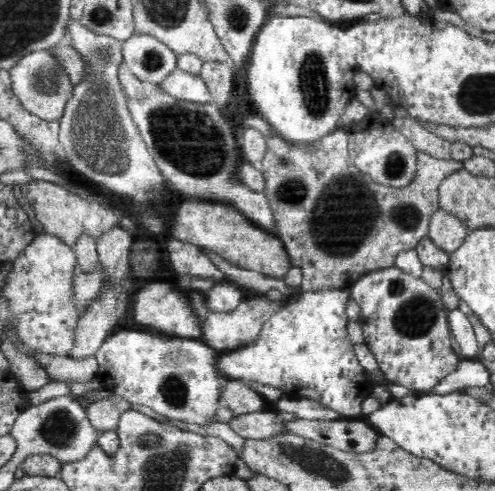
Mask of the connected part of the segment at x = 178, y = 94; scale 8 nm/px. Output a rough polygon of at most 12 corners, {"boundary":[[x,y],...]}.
{"boundary":[[174,70],[158,87],[172,97],[212,102],[202,76]]}

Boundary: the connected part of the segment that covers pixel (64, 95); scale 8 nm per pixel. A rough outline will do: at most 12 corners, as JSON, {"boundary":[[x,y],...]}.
{"boundary":[[50,49],[9,70],[23,108],[60,121],[75,86]]}

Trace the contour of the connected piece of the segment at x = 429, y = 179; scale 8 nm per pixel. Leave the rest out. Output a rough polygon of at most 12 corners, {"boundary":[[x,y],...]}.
{"boundary":[[410,114],[400,188],[355,168],[347,131],[266,137],[264,194],[302,292],[349,289],[427,236],[472,146]]}

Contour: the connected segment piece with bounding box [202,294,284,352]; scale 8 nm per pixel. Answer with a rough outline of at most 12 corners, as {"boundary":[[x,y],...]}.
{"boundary":[[258,294],[229,313],[208,311],[202,340],[230,352],[258,338],[284,301]]}

